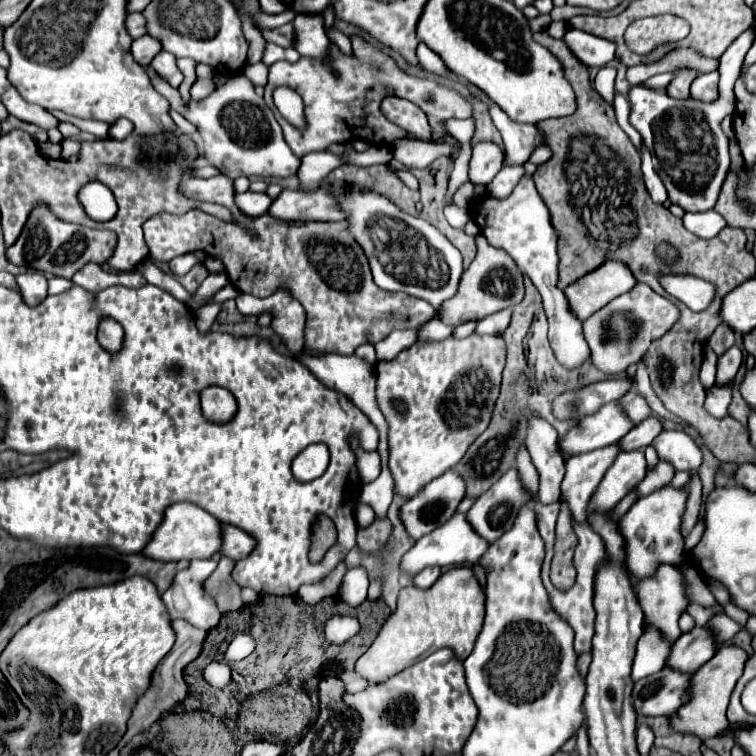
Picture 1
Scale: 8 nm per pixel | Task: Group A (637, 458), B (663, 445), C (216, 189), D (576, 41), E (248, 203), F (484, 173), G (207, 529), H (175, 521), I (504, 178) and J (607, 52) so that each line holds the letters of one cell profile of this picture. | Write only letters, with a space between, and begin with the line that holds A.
A
B
C
D J
E
F
G H
I

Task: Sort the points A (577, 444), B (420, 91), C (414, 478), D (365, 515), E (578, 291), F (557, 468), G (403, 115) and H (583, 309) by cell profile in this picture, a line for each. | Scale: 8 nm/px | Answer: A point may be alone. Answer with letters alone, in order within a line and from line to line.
A
B
C
D
E H
F
G

